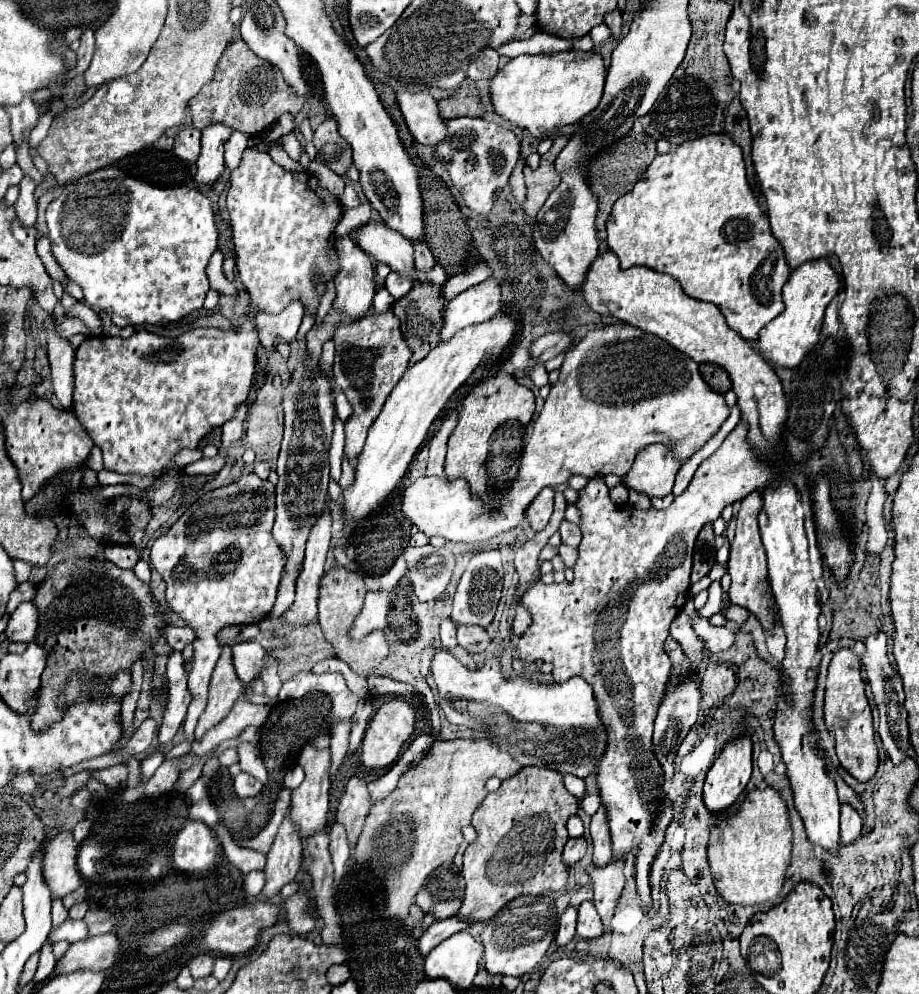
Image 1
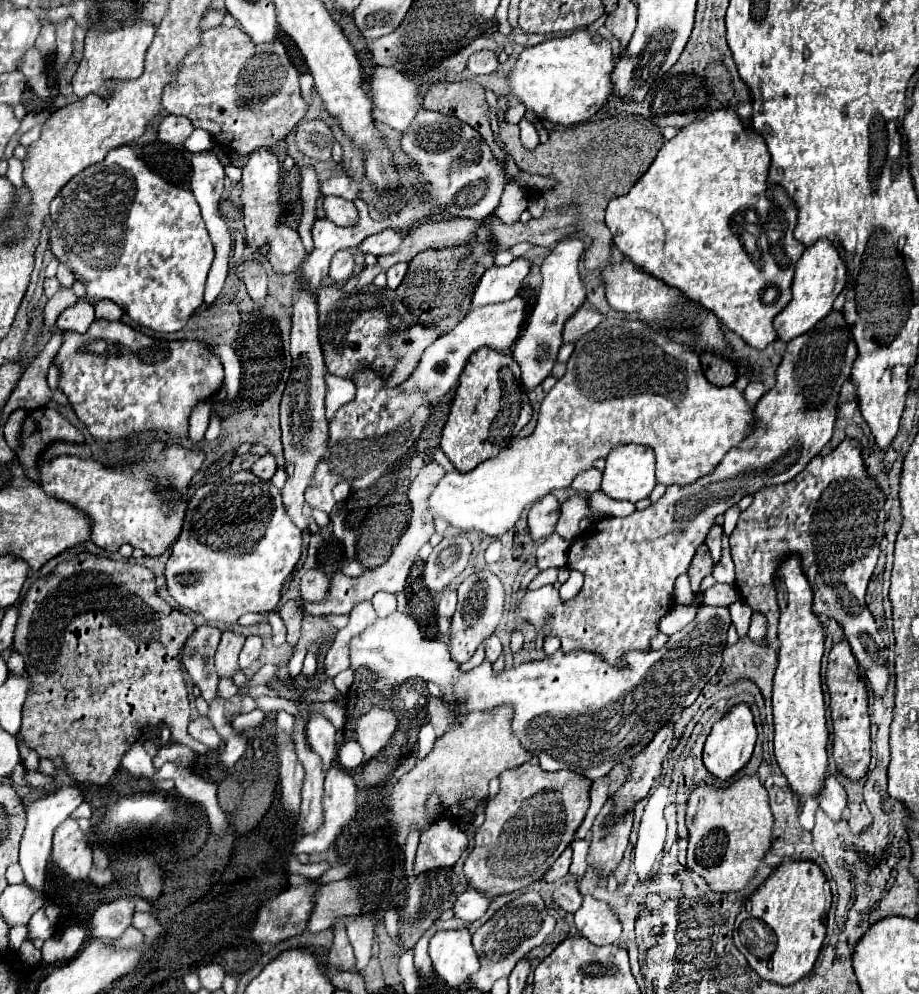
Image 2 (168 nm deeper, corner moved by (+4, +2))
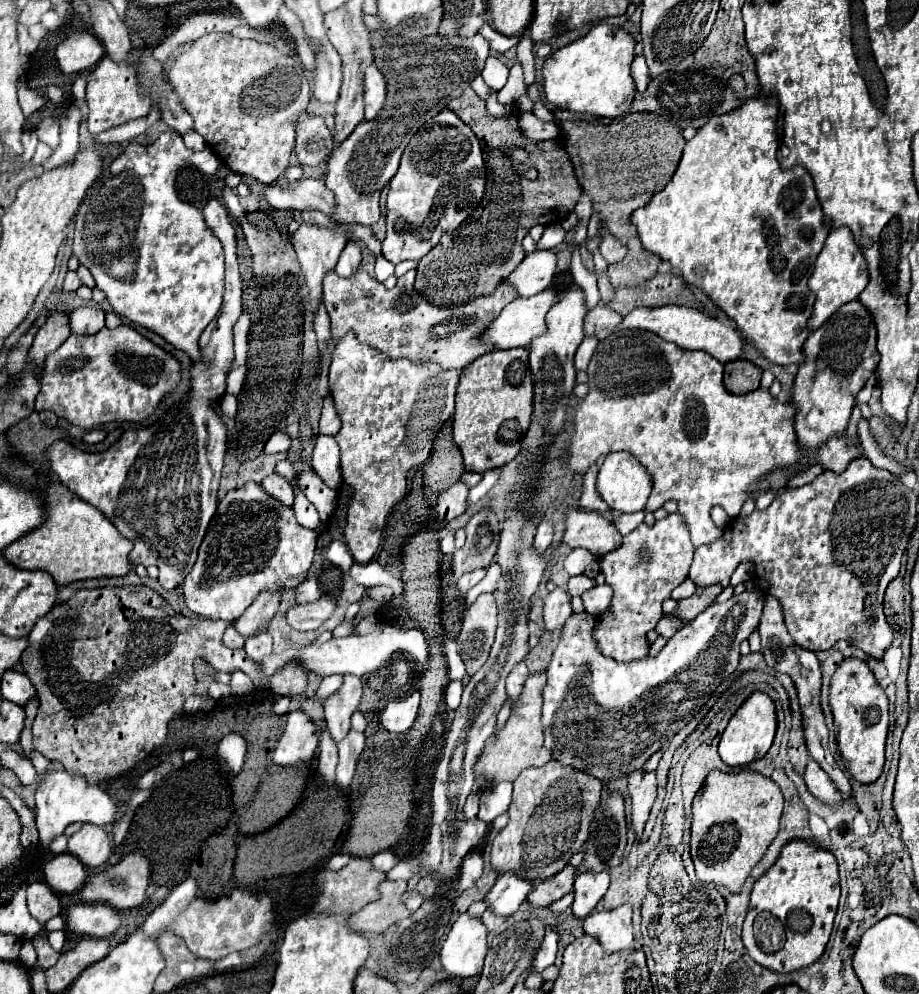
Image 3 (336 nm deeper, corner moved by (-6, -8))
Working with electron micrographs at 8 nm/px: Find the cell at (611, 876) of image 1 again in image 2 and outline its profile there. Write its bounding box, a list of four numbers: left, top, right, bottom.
[588,800,632,878]

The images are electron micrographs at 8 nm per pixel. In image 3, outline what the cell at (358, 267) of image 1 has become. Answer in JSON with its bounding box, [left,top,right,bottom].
[336,242,362,276]

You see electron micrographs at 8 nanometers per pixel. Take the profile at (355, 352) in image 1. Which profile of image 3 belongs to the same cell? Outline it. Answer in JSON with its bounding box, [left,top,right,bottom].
[324,270,516,370]

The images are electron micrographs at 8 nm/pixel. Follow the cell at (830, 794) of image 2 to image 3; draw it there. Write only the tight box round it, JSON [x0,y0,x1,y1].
[804,760,844,806]

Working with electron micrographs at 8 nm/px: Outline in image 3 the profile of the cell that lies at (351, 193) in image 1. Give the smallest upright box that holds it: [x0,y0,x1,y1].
[382,110,486,264]

